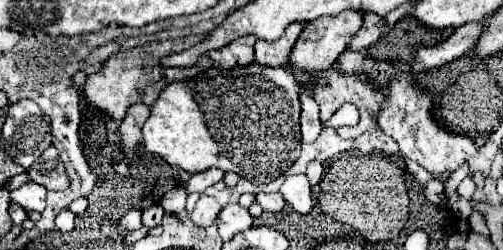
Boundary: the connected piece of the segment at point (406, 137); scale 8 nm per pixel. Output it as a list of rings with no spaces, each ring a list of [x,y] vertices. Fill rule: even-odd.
[[[388,60],[394,62],[396,68],[402,68],[400,76],[390,80],[382,94],[386,96],[386,102],[380,106],[378,112],[378,126],[384,134],[392,136],[404,158],[410,158],[424,166],[432,174],[442,174],[442,172],[454,172],[462,162],[470,160],[478,150],[470,138],[464,134],[456,134],[452,130],[442,128],[442,124],[432,116],[432,94],[420,90],[414,78],[410,78],[410,62],[404,60]]]

